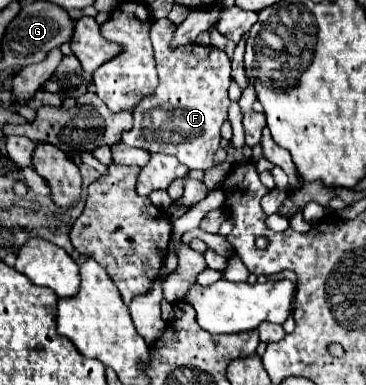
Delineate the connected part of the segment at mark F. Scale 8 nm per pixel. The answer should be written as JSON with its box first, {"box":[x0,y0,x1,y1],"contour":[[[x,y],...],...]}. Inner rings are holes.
{"box":[123,19,231,171],"contour":[[[159,19],[151,25],[151,43],[155,47],[155,63],[159,71],[159,87],[149,99],[143,99],[137,105],[137,111],[133,111],[133,131],[125,135],[123,143],[129,147],[141,147],[151,153],[167,153],[175,155],[183,165],[189,169],[201,169],[207,171],[213,167],[213,155],[219,149],[221,141],[221,125],[227,121],[227,109],[231,105],[227,97],[227,89],[231,83],[231,59],[223,49],[217,47],[203,47],[203,45],[185,45],[179,49],[171,49],[171,39],[173,39],[175,25],[169,19]]]}

